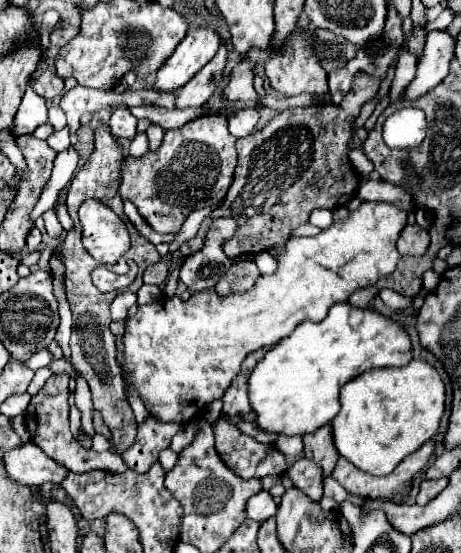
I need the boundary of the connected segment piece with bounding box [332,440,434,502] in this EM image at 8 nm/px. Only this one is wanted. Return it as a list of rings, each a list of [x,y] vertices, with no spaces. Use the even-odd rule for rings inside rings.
[[[432,440],[426,442],[424,446],[420,446],[414,454],[410,454],[410,458],[404,458],[400,462],[400,466],[398,466],[398,470],[394,470],[394,474],[388,474],[388,476],[364,474],[354,464],[346,462],[346,458],[340,458],[332,472],[332,478],[338,480],[340,486],[346,488],[350,494],[356,494],[362,498],[396,496],[396,502],[402,502],[406,488],[412,484],[416,474],[426,468],[428,458],[432,454],[432,446],[434,446]]]

